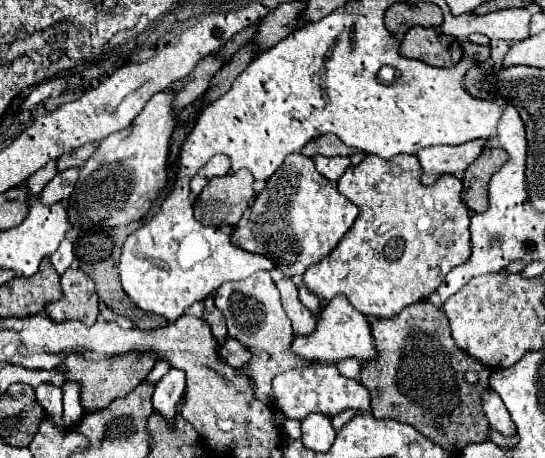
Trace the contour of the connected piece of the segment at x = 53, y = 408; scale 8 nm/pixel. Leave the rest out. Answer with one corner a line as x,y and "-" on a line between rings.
39,385
35,389
35,397
37,397
37,403
43,407
43,411
47,413
47,417
53,421
55,427
63,429
63,393
59,387
55,385

